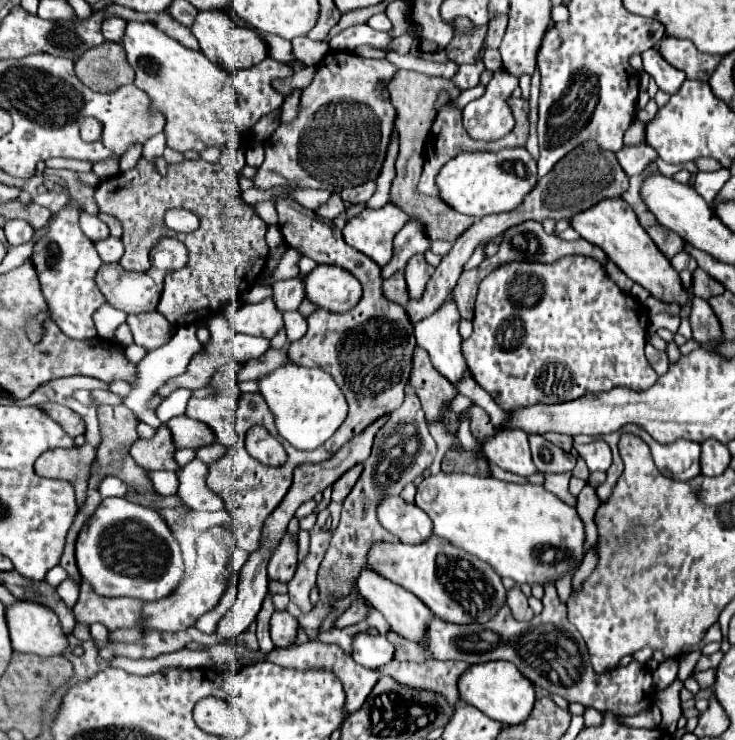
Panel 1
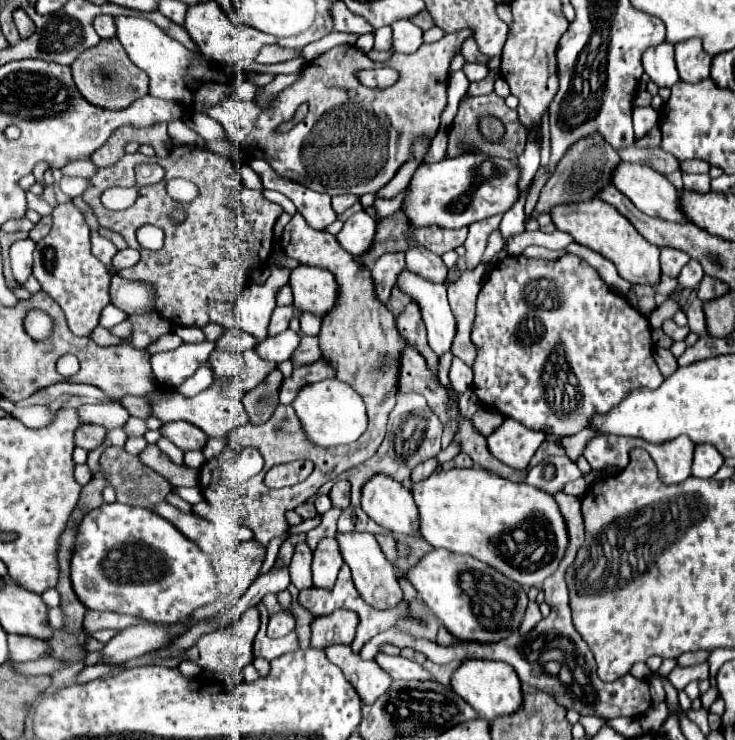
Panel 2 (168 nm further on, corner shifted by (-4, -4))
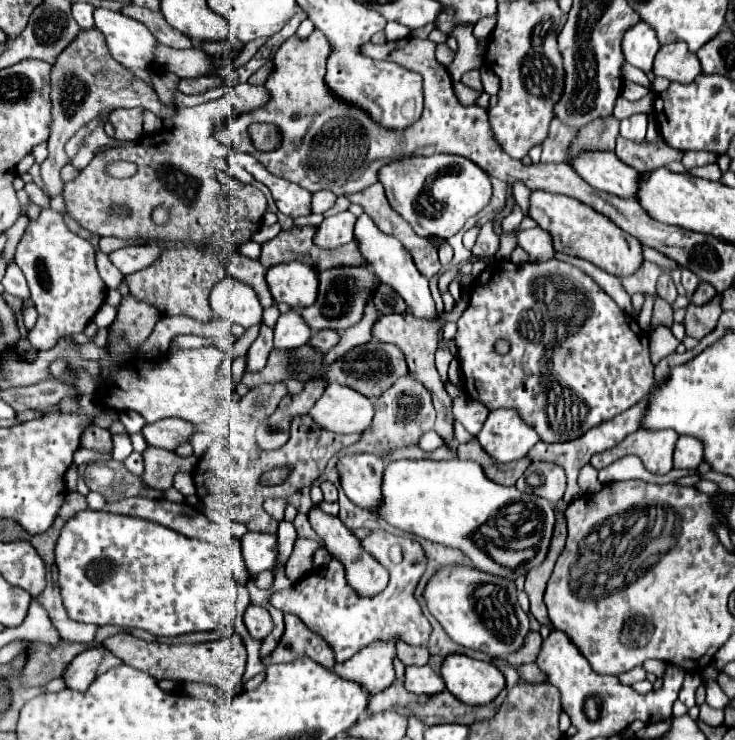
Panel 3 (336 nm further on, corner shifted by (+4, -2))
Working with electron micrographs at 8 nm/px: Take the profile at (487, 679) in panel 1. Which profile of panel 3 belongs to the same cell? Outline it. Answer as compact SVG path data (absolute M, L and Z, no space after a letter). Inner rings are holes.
M460 653L444 659L442 679L446 689L466 705L486 705L506 687L506 679L498 667Z

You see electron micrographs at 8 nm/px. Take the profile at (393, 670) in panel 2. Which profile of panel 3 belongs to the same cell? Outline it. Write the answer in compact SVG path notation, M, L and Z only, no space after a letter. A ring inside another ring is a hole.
M406 665L406 671L404 671L404 681L408 691L412 693L438 693L444 689L444 681L440 675L436 675L428 665Z

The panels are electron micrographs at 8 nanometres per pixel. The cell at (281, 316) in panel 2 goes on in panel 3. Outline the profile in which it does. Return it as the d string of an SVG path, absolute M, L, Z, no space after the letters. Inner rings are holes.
M262 323L260 335L256 337L256 341L248 349L248 367L246 369L260 371L266 365L270 349L272 349L272 329L266 323Z

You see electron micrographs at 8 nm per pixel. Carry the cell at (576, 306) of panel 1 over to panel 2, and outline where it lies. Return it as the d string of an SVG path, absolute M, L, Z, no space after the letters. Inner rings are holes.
M508 255L506 259L502 259L500 263L494 265L494 271L490 271L486 283L482 285L482 291L478 295L478 307L476 307L476 319L472 325L472 341L478 347L478 357L474 363L474 393L480 399L482 405L496 409L498 413L512 417L516 421L520 421L522 425L536 429L536 431L546 431L558 437L568 437L568 435L576 435L578 431L586 429L590 425L590 415L606 415L606 411L614 409L630 391L646 387L646 389L658 389L658 385L664 381L658 365L654 363L654 341L650 335L650 323L644 315L640 315L638 311L632 309L632 305L628 303L626 297L616 295L614 291L610 291L606 287L606 283L602 281L602 277L596 273L594 267L590 267L584 259L576 257L576 255L564 255L562 259L554 261L546 261L546 259L526 259L522 255L512 257Z

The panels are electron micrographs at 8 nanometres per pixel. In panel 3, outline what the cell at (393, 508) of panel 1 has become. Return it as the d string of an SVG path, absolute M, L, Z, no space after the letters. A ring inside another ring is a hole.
M350 455L338 465L340 483L352 503L376 515L382 497L382 475L386 463L374 455Z

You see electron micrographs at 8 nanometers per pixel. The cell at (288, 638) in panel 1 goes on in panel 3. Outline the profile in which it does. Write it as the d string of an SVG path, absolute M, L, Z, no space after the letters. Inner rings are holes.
M250 605L250 607L246 609L246 613L244 613L244 623L246 623L246 627L248 627L248 631L250 631L250 635L252 635L254 639L264 639L264 637L268 637L268 635L272 633L272 629L274 629L274 621L272 621L268 609L258 607L258 605Z

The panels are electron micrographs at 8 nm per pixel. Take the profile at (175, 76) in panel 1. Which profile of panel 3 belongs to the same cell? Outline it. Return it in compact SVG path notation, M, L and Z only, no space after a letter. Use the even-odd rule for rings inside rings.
M96 9L94 21L104 33L112 57L120 65L128 69L148 69L156 65L154 53L160 43L146 25L110 9Z

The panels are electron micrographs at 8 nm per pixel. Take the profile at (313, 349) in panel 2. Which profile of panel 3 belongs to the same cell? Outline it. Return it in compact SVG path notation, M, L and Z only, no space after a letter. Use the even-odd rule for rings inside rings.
M332 329L316 331L316 333L310 337L310 341L308 341L308 345L312 345L314 349L318 349L318 351L322 351L322 353L326 353L326 349L330 349L330 347L336 345L336 343L338 343L338 333L332 331Z

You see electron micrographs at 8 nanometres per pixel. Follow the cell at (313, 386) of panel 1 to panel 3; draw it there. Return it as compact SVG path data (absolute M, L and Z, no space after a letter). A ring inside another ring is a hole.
M330 383L308 415L330 433L364 433L374 417L374 405L362 393Z

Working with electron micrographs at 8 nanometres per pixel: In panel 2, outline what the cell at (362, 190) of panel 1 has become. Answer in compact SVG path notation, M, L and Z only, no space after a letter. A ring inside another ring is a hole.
M334 195L334 197L332 197L334 213L336 213L336 215L342 215L342 213L344 213L348 207L352 207L356 201L358 201L356 195Z

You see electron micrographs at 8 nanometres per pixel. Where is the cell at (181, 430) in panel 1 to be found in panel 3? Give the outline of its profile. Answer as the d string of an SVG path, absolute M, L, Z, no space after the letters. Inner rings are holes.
M160 419L142 429L144 439L152 447L162 447L174 451L178 445L188 443L194 433L194 425L182 419Z

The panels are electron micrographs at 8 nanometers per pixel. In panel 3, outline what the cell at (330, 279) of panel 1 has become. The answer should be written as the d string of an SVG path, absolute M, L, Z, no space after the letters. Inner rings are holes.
M280 263L266 273L268 287L276 303L286 303L292 309L314 305L318 297L318 273L302 263Z

